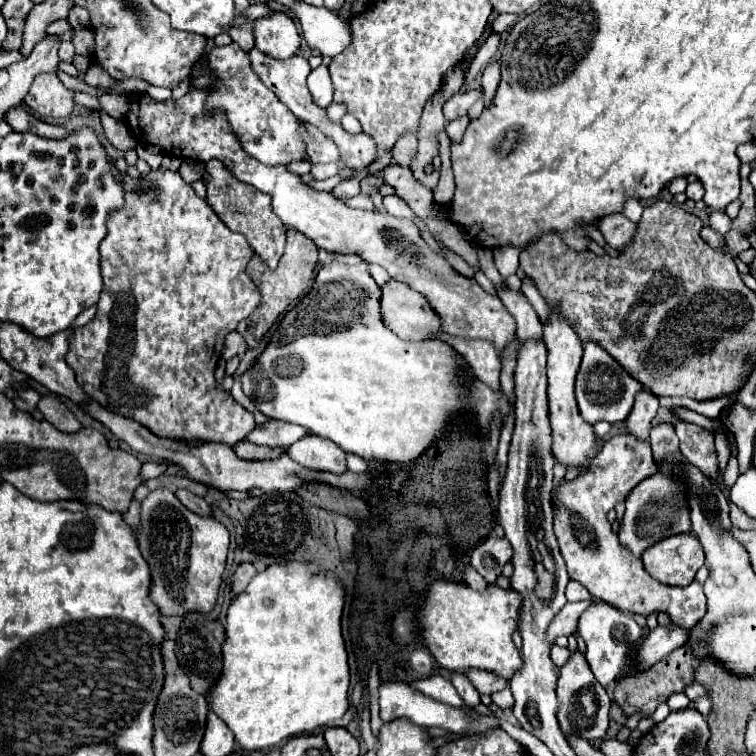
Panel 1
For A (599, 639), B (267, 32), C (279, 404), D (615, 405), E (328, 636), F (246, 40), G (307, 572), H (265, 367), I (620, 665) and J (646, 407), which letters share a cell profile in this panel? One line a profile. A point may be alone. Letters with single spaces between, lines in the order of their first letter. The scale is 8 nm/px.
A I
B
C H
D
E G
F
J

